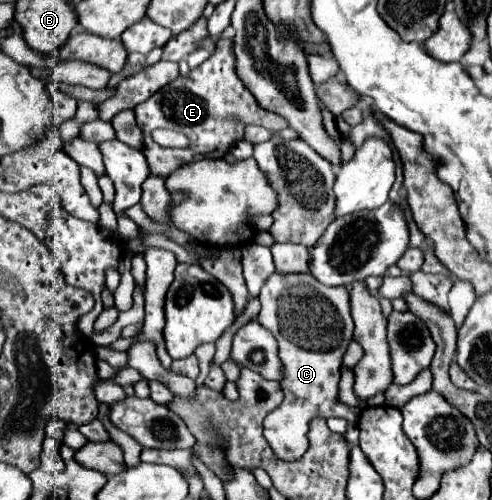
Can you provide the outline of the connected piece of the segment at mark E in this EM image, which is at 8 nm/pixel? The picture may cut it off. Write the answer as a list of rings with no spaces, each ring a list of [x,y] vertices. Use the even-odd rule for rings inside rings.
[[[221,38],[215,42],[215,52],[201,66],[191,70],[187,76],[179,76],[169,82],[165,88],[155,92],[149,100],[135,108],[137,124],[145,134],[145,158],[149,160],[151,174],[169,176],[175,168],[197,162],[201,158],[223,158],[235,142],[243,138],[243,128],[247,124],[259,124],[271,130],[287,128],[287,122],[265,108],[261,108],[251,94],[251,90],[243,84],[243,80],[235,72],[235,54],[233,40]],[[231,118],[239,118],[239,122]],[[155,128],[171,128],[189,138],[187,148],[163,148],[153,142],[151,132]]]

